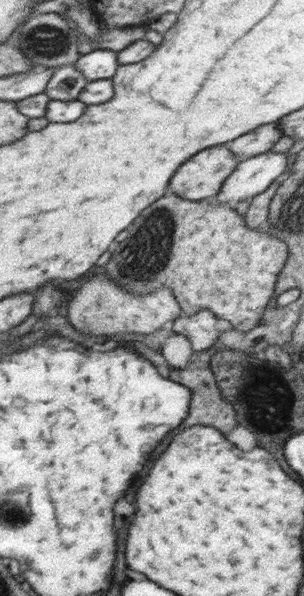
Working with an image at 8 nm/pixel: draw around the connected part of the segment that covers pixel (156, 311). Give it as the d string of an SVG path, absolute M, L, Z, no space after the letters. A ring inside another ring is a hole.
M93 276L89 278L79 292L75 292L75 296L71 300L67 300L67 318L73 322L73 326L83 332L83 334L91 334L91 336L113 336L113 334L153 334L157 330L165 326L170 320L174 321L183 312L180 306L177 306L173 294L169 288L161 288L155 294L136 294L123 290L111 278L111 282L107 280L107 276Z

